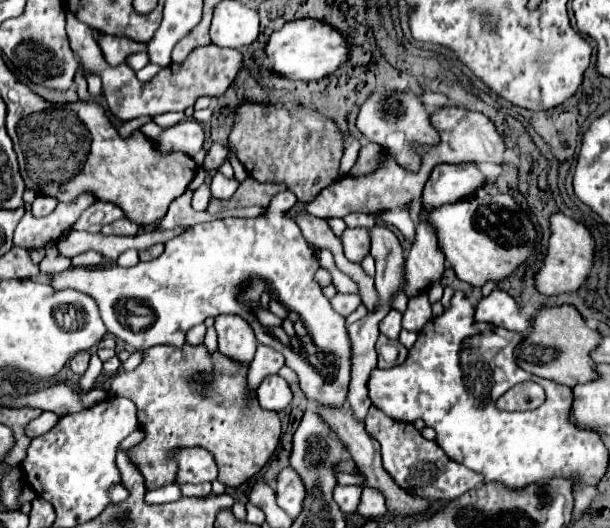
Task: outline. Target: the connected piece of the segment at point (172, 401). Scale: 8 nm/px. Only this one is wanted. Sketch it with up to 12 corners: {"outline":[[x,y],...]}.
{"outline":[[155,345],[109,393],[137,405],[129,451],[147,489],[175,483],[175,449],[245,483],[279,443],[249,363]]}

